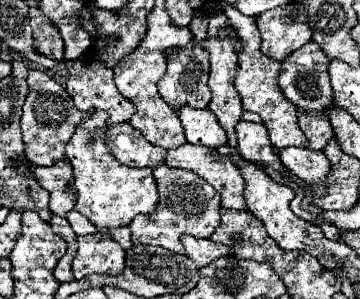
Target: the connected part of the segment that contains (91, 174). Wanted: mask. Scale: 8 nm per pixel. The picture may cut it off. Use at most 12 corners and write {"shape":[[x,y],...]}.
{"shape":[[104,109],[66,145],[74,209],[100,231],[154,213],[152,169],[106,147]]}

